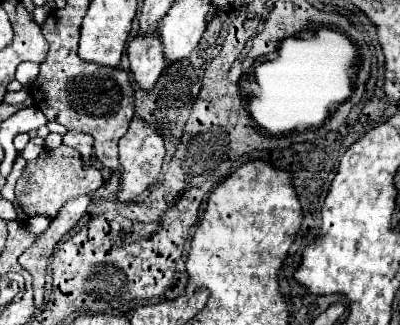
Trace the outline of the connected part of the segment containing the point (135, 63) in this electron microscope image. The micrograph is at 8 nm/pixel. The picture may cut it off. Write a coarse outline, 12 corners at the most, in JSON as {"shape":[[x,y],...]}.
{"shape":[[159,31],[137,33],[127,47],[135,83],[153,89],[165,67]]}

